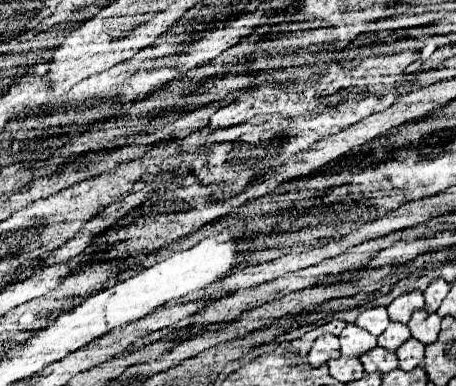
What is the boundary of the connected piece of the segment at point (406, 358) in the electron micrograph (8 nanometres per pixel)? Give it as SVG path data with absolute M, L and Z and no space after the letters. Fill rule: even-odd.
M409 338L407 342L403 342L403 346L399 346L395 350L395 354L399 358L399 368L413 370L413 368L421 366L423 364L423 350L425 350L425 346L415 338Z

